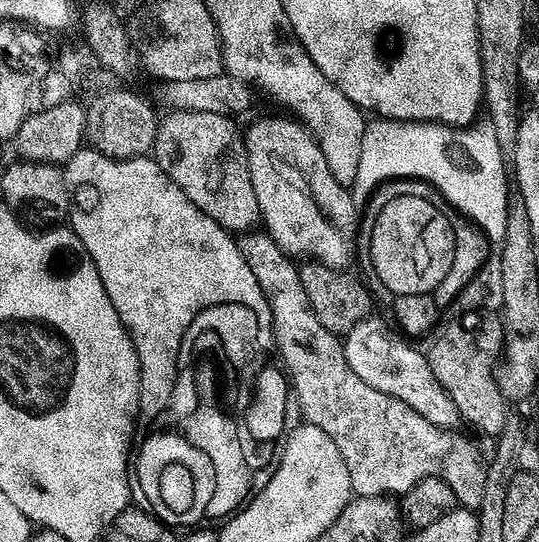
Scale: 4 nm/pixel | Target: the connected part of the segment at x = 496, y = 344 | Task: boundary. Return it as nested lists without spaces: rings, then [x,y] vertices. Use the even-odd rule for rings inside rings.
[[[486,318],[488,320],[484,321],[482,325],[479,326],[475,332],[454,332],[458,330],[450,330],[447,336],[442,336],[438,341],[435,342],[431,348],[428,348],[426,352],[426,361],[432,366],[432,374],[436,374],[436,378],[440,382],[440,386],[444,386],[444,390],[452,398],[452,402],[458,407],[461,419],[463,421],[468,420],[472,425],[480,428],[482,431],[487,432],[490,438],[497,438],[499,434],[504,430],[505,420],[508,415],[508,405],[504,397],[501,396],[501,386],[499,384],[499,377],[496,375],[496,365],[500,360],[500,353],[503,351],[503,335],[502,335],[502,322],[498,318]]]

